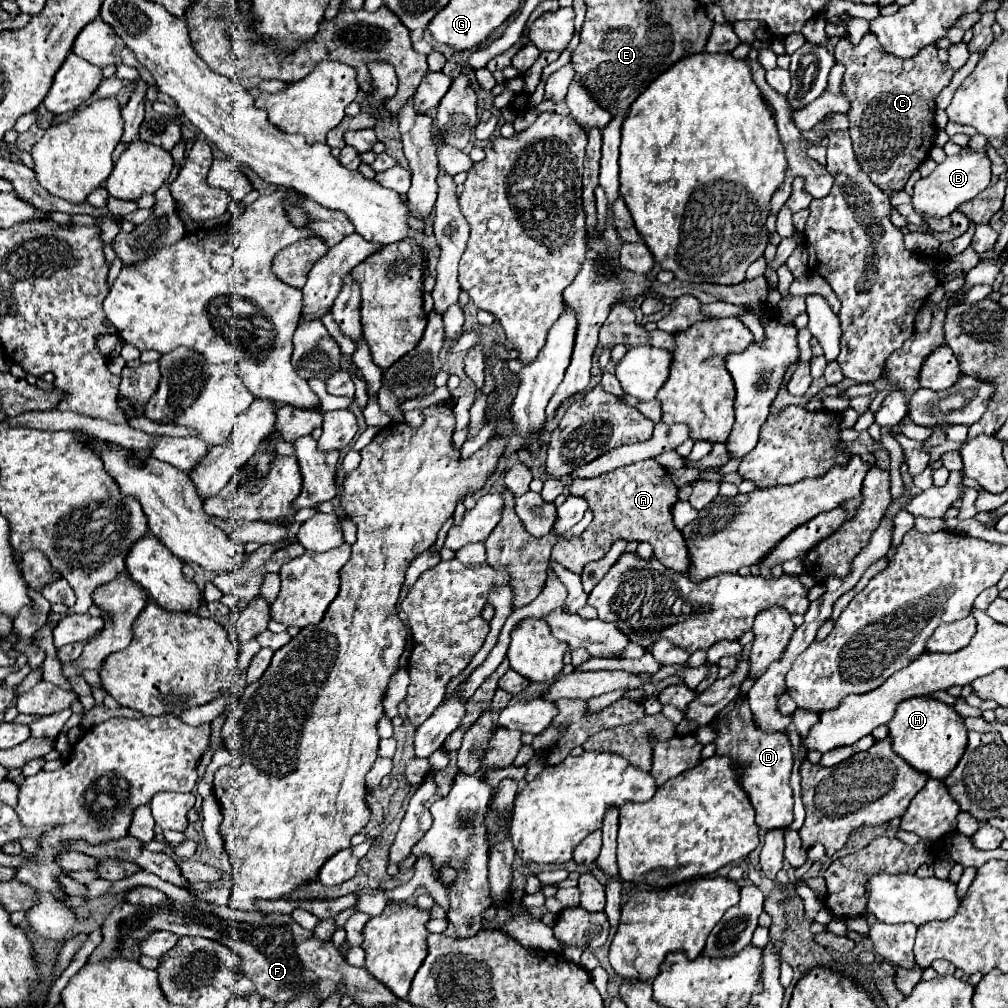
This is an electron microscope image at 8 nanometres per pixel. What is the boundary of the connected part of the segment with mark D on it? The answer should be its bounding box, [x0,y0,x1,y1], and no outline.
[710,694,794,830]

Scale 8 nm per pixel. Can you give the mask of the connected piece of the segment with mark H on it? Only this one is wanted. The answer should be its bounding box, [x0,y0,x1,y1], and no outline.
[888,696,968,780]

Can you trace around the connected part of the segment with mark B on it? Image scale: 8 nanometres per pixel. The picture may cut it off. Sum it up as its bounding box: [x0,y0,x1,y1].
[912,150,992,218]

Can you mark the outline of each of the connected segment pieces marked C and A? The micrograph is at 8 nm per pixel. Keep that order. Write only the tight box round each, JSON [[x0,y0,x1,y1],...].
[[834,32,954,194],[552,460,688,574]]

